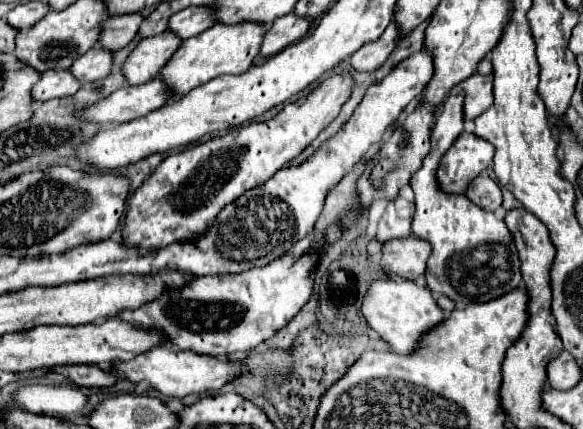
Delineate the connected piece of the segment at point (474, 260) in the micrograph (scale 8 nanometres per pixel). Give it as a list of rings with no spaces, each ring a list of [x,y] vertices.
[[[449,96],[431,130],[431,152],[423,158],[421,168],[411,178],[415,192],[415,216],[411,224],[413,236],[427,240],[433,250],[427,260],[425,280],[431,290],[449,296],[457,306],[495,300],[521,286],[521,270],[517,248],[505,222],[493,212],[481,210],[465,194],[447,194],[439,188],[437,168],[441,156],[451,142],[463,132],[463,98]]]

